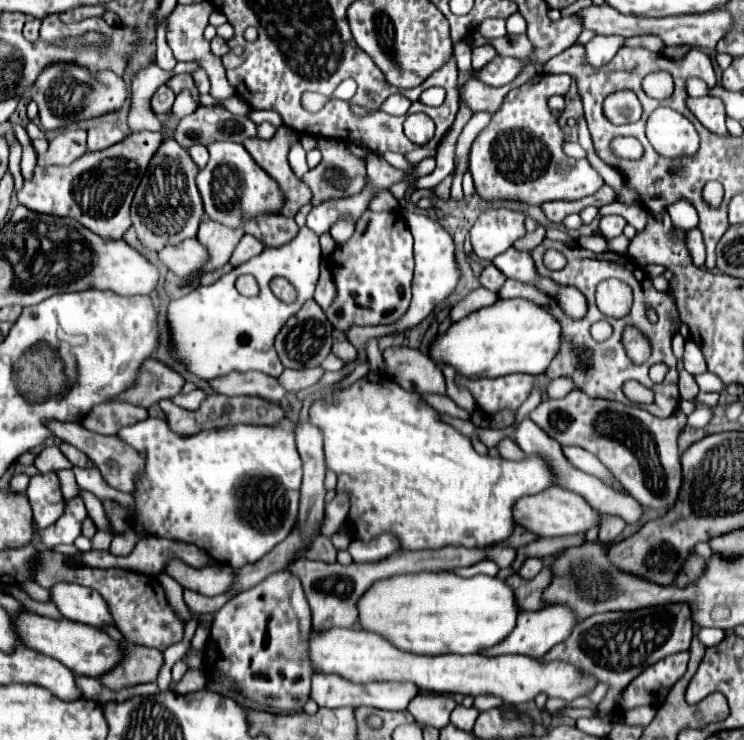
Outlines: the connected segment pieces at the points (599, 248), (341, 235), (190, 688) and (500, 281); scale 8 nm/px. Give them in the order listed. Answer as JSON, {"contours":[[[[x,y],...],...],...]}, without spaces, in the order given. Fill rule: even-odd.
{"contours":[[[[601,234],[581,236],[581,238],[579,238],[579,246],[595,253],[608,251],[606,240]]],[[[343,220],[343,222],[337,222],[337,224],[331,228],[331,236],[333,236],[333,240],[335,240],[337,244],[341,244],[341,242],[347,242],[347,240],[351,238],[353,230],[355,230],[353,224],[347,222],[347,220]]],[[[187,670],[173,692],[187,694],[187,692],[195,692],[195,690],[201,690],[201,688],[205,688],[205,674],[203,674],[203,670]]],[[[493,264],[485,266],[485,270],[479,276],[479,282],[483,288],[491,290],[491,292],[499,292],[499,288],[505,284],[505,274],[501,274],[501,270],[497,270]]]]}

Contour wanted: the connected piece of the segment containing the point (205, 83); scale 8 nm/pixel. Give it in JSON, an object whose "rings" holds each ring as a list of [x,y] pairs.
{"rings":[[[203,69],[191,73],[191,76],[198,88],[200,94],[207,94],[210,90],[210,81]]]}

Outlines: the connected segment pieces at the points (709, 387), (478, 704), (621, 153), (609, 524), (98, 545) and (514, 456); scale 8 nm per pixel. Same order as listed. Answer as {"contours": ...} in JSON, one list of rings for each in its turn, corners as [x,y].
{"contours":[[[[703,372],[703,374],[697,374],[693,378],[703,392],[721,392],[723,390],[723,382],[711,372]]],[[[477,696],[473,706],[475,706],[479,712],[483,712],[483,710],[489,710],[489,708],[497,708],[497,706],[501,706],[501,704],[503,704],[501,698],[493,698],[493,696]]],[[[616,137],[611,142],[611,150],[617,158],[635,160],[643,156],[643,146],[633,137]]],[[[609,514],[609,516],[605,516],[605,522],[599,526],[599,538],[603,542],[611,542],[623,532],[625,526],[627,526],[627,522],[621,522],[617,516]]],[[[97,530],[97,534],[91,538],[93,550],[109,550],[111,540],[113,540],[113,536],[111,536],[109,532],[101,532],[101,530]]],[[[505,438],[499,446],[497,446],[499,454],[505,458],[505,460],[521,460],[525,458],[525,454],[521,452],[521,448],[511,440],[511,438]]]]}

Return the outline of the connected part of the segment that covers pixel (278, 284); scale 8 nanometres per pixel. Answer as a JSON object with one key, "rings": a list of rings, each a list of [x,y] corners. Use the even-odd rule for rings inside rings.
{"rings":[[[273,280],[271,282],[271,290],[285,302],[291,302],[295,298],[295,290],[291,288],[291,284],[287,280]]]}

